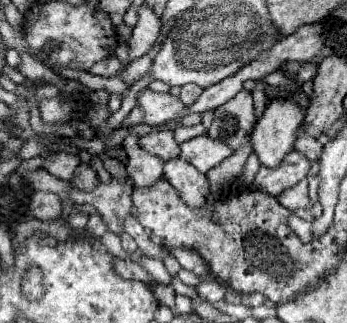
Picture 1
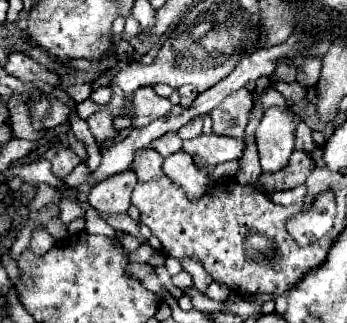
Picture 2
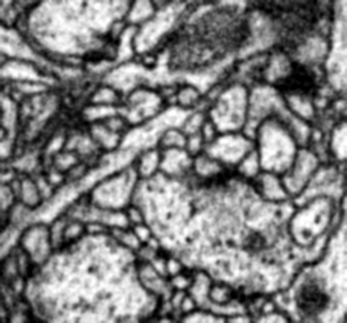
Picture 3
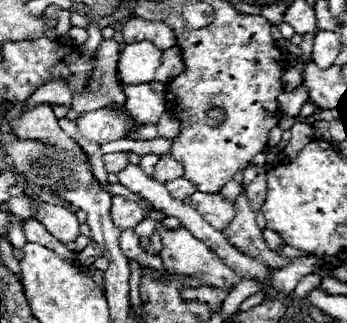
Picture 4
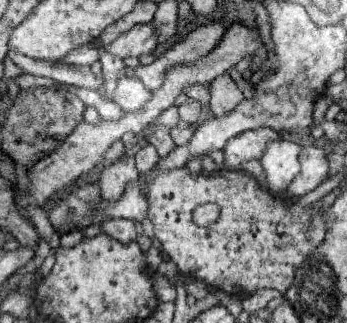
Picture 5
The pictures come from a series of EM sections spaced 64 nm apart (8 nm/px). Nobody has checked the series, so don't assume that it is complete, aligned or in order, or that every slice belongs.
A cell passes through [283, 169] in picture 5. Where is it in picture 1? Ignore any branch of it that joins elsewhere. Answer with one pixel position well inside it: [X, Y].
[274, 135]

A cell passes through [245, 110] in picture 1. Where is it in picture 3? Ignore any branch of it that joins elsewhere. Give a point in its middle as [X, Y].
[230, 115]

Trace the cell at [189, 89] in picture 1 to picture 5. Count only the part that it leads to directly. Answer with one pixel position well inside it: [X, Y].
[190, 111]

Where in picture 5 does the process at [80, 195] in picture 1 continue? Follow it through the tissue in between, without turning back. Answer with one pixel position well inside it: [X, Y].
[115, 179]

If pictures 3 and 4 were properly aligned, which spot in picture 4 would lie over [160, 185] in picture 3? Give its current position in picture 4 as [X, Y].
[200, 168]

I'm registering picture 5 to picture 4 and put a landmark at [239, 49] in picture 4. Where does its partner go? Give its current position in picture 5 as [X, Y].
[264, 256]

